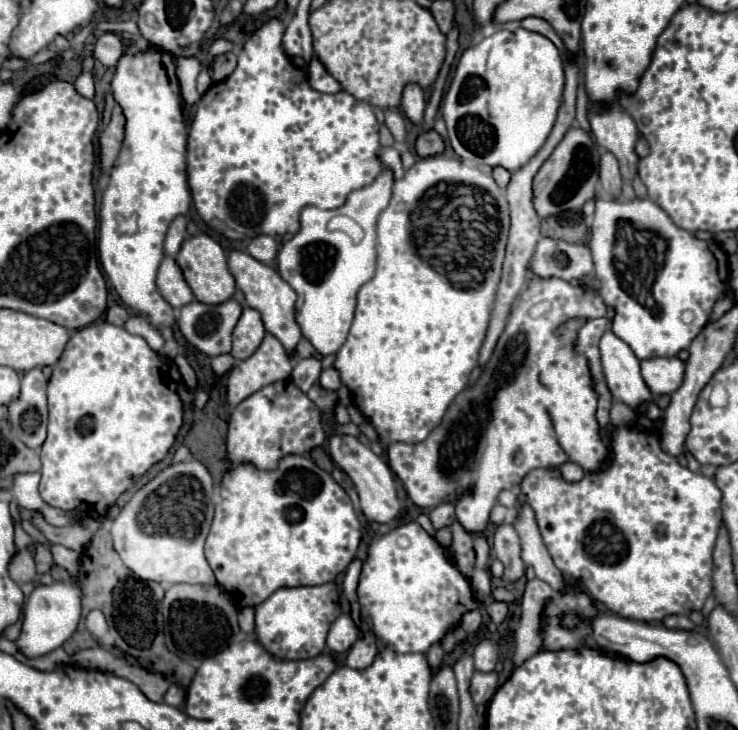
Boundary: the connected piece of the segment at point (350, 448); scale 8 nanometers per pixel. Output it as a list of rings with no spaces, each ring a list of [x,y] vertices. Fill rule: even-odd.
[[[332,435],[328,441],[328,451],[332,455],[332,459],[346,471],[346,475],[354,481],[356,491],[360,495],[360,507],[364,511],[364,515],[370,521],[376,523],[390,523],[394,517],[398,517],[400,513],[400,501],[396,497],[396,487],[394,487],[394,475],[390,471],[390,467],[372,453],[372,449],[368,445],[364,445],[362,441],[358,441],[352,435]]]

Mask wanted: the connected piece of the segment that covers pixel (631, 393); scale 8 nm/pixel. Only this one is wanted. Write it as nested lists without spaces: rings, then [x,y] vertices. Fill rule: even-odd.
[[[606,331],[600,339],[602,375],[614,399],[638,409],[644,403],[652,403],[654,395],[646,387],[640,375],[640,361],[632,349],[618,339],[612,331]]]

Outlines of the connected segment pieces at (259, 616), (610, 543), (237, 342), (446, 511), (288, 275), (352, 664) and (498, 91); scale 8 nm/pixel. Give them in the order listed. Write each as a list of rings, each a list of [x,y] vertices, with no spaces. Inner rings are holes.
[[[334,583],[318,587],[296,587],[278,589],[256,609],[256,629],[254,635],[258,643],[274,655],[274,659],[310,659],[326,649],[326,633],[332,621],[338,617],[338,589]],[[296,639],[296,641],[294,641]]]
[[[618,427],[612,433],[612,457],[610,457],[610,465],[594,471],[594,473],[586,473],[586,477],[578,483],[566,483],[564,479],[560,479],[560,473],[556,469],[532,469],[522,485],[520,485],[520,503],[528,503],[534,511],[536,511],[536,519],[538,519],[538,527],[542,533],[542,539],[556,563],[556,567],[562,573],[568,573],[576,579],[580,579],[586,589],[590,591],[590,595],[604,603],[610,611],[632,619],[632,621],[662,621],[668,615],[688,615],[690,611],[700,611],[704,601],[708,599],[708,595],[712,593],[712,551],[714,551],[714,543],[716,543],[716,535],[718,535],[718,527],[722,523],[722,511],[720,511],[720,501],[722,501],[722,491],[716,487],[714,479],[704,477],[702,473],[692,473],[688,467],[682,467],[676,457],[668,455],[662,451],[660,447],[660,435],[656,431],[638,431],[634,427]]]
[[[244,307],[240,319],[238,319],[238,325],[234,327],[234,343],[232,343],[232,357],[236,361],[242,361],[242,359],[248,359],[262,343],[264,339],[264,323],[260,319],[260,313],[250,309],[250,307]]]
[[[452,501],[440,503],[438,507],[434,507],[430,511],[430,519],[432,519],[436,529],[440,529],[444,525],[452,525],[452,521],[454,521],[454,503]]]
[[[388,169],[374,179],[372,185],[352,191],[346,203],[332,211],[322,211],[318,207],[304,207],[300,215],[300,231],[282,245],[276,265],[282,279],[296,291],[294,319],[302,329],[302,335],[314,345],[320,355],[336,355],[348,337],[358,289],[374,277],[377,265],[377,222],[378,215],[388,207],[392,195],[394,177]],[[334,215],[352,217],[362,229],[364,239],[352,243],[346,233],[328,231],[326,225]]]
[[[362,619],[362,627],[364,631],[364,639],[358,639],[352,649],[348,651],[348,659],[346,659],[346,665],[350,669],[366,669],[370,667],[370,663],[374,663],[376,655],[378,655],[378,645],[376,645],[376,637],[368,631],[370,629],[370,623],[368,619]]]
[[[518,27],[514,31],[498,29],[490,37],[484,37],[478,45],[466,49],[458,61],[454,79],[442,101],[442,117],[448,127],[448,139],[456,155],[472,165],[504,167],[510,173],[524,167],[536,151],[544,145],[564,89],[564,63],[558,47],[534,31]]]

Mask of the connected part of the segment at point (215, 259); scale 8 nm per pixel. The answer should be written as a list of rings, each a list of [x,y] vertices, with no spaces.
[[[196,235],[190,237],[182,243],[180,253],[176,255],[176,263],[180,265],[186,283],[190,285],[192,293],[196,295],[196,299],[200,303],[208,303],[208,305],[218,305],[224,303],[226,299],[230,299],[234,295],[234,277],[228,271],[226,265],[226,255],[222,251],[222,247],[208,235]]]

